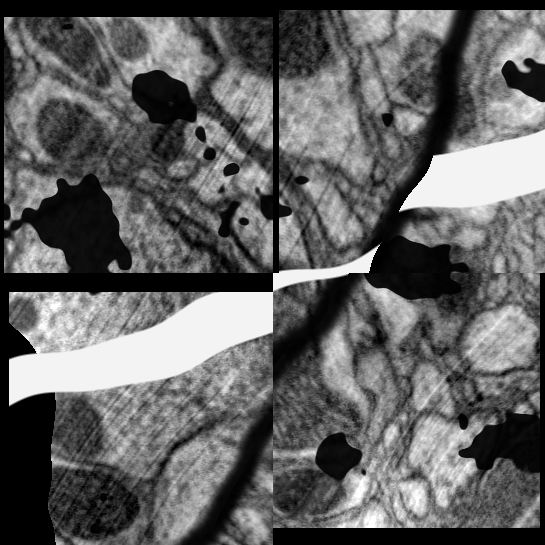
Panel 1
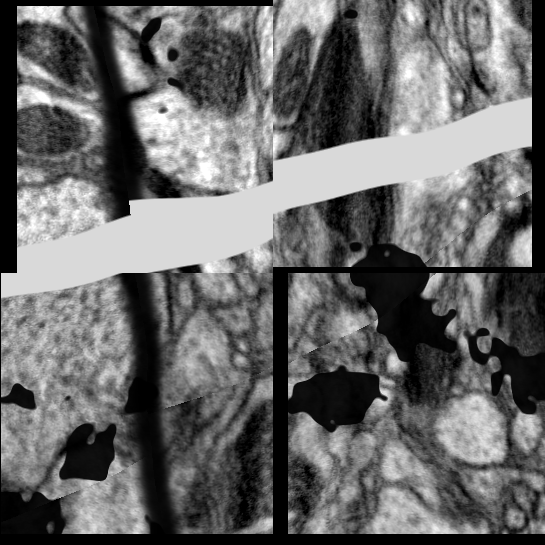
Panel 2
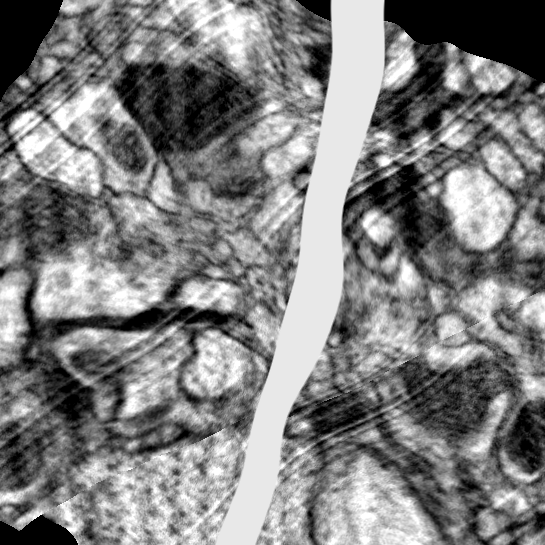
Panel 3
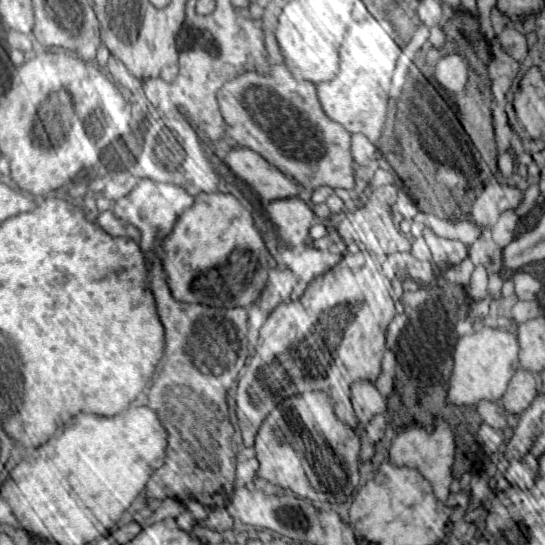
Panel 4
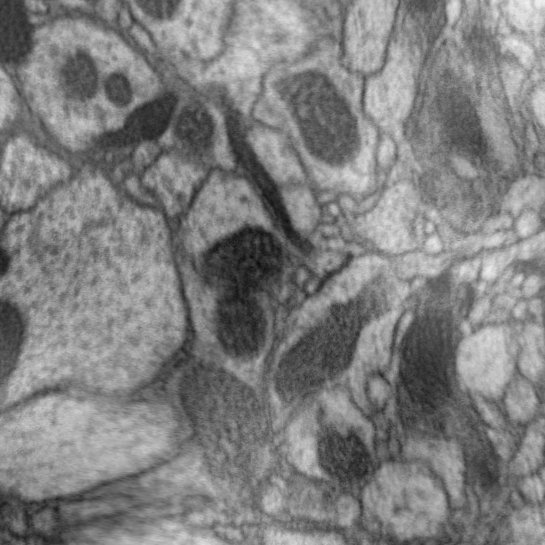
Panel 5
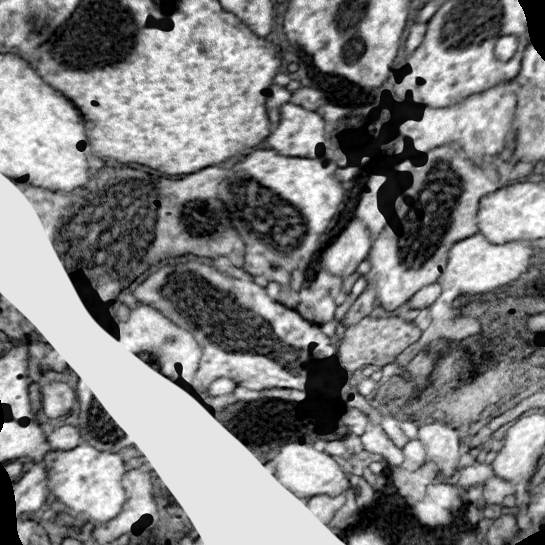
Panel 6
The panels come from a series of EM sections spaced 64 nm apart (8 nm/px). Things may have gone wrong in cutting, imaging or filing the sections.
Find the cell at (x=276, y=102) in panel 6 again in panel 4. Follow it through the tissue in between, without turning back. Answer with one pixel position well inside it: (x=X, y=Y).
(x=119, y=227)

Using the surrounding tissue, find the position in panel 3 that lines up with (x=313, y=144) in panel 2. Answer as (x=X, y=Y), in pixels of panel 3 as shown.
(x=183, y=144)

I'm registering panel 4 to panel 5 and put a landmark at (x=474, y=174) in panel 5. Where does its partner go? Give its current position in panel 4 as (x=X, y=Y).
(x=453, y=181)

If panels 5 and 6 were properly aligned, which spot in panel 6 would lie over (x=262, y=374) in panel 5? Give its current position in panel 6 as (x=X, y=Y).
(x=172, y=250)

